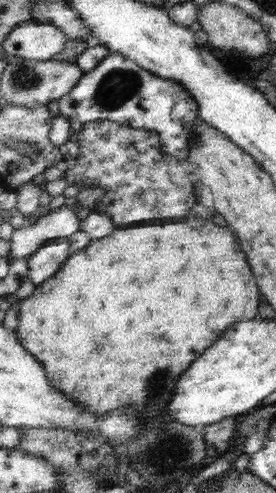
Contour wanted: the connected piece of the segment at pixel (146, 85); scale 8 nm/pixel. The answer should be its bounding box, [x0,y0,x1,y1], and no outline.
[58,53,200,163]

